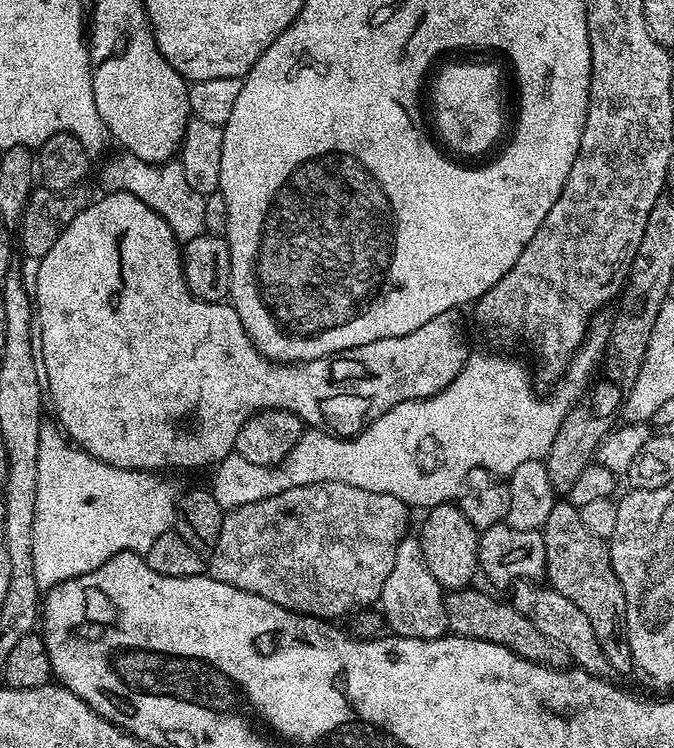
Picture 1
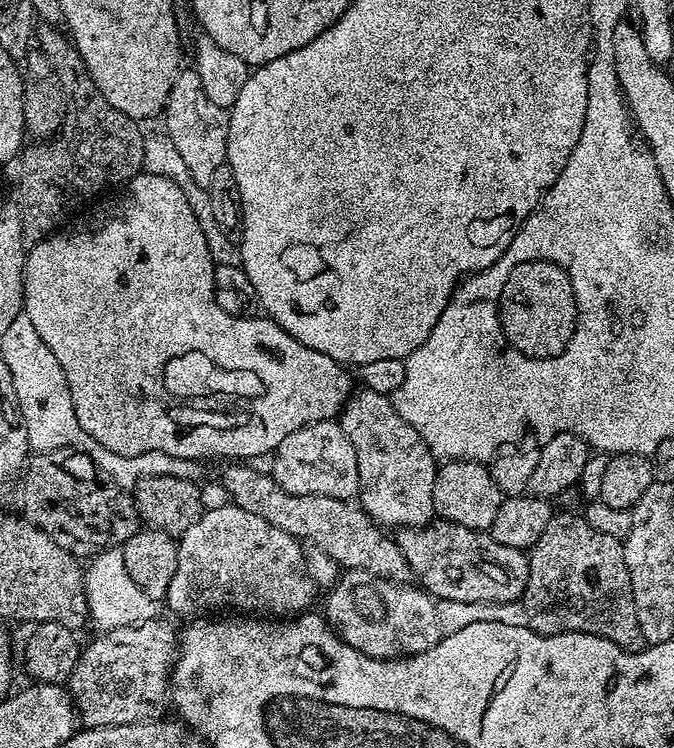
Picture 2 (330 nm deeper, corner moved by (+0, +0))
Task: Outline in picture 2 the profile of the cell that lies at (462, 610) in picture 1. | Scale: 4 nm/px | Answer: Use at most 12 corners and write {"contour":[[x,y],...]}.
{"contour":[[244,462],[225,468],[235,507],[313,544],[341,569],[401,586],[395,539],[359,503],[292,496]]}

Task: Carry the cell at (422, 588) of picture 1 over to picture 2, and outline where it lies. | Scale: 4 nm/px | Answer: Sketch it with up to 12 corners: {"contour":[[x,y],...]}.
{"contour":[[380,392],[338,423],[358,503],[388,530],[433,523],[438,461]]}

